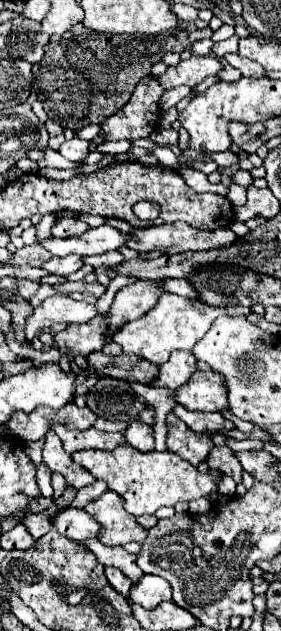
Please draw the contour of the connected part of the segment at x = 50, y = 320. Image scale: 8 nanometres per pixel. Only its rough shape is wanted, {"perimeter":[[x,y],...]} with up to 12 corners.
{"perimeter":[[64,294],[46,298],[26,320],[26,338],[54,324],[90,322],[94,304]]}

